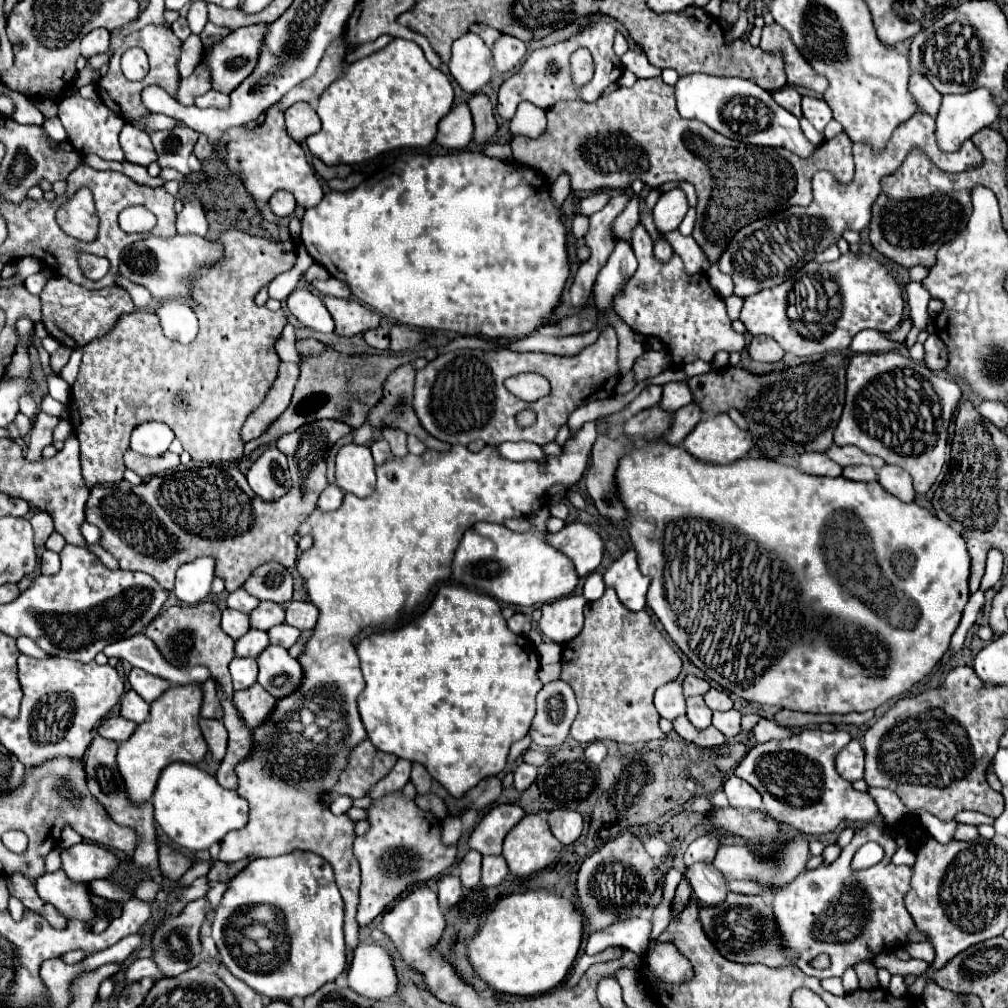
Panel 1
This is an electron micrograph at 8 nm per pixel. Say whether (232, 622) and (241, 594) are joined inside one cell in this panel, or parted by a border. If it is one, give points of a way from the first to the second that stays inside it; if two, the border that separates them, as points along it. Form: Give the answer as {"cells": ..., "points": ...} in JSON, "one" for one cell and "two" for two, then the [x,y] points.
{"cells":"two","points":[[228,608],[236,609],[237,611],[241,611],[241,613],[249,614]]}

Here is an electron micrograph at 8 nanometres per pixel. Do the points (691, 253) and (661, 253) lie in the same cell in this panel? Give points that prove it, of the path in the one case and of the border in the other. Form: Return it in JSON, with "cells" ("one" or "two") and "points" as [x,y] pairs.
{"cells":"two","points":[[664,234],[665,239],[669,242],[669,245],[671,245],[674,252]]}

